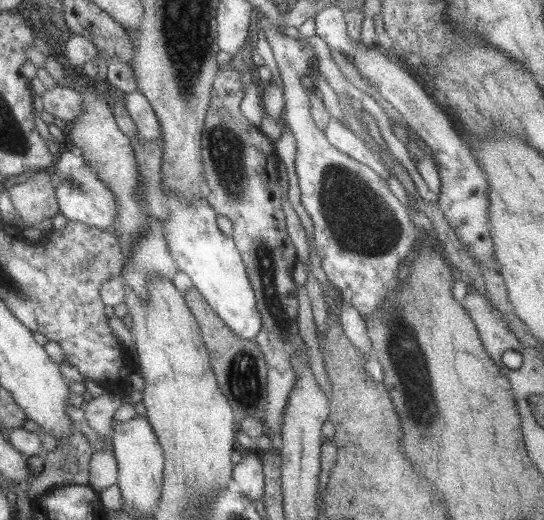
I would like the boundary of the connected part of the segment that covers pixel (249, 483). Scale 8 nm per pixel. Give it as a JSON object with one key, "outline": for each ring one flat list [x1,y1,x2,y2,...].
{"outline":[[257,450,244,452,240,463,234,464,233,480,238,489,254,503,265,494,265,469]]}

